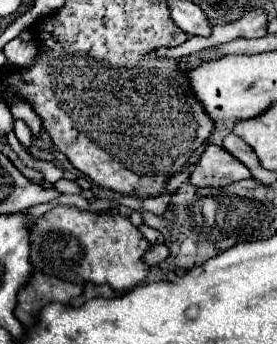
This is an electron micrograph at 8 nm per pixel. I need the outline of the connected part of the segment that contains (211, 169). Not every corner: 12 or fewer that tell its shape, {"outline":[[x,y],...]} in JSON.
{"outline":[[204,147],[188,179],[224,187],[250,171],[224,147]]}

